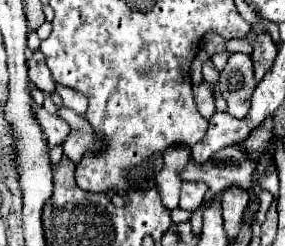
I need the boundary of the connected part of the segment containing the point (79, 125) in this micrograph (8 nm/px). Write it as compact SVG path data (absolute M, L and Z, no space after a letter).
M60 107L58 115L72 127L68 139L62 145L64 147L64 155L70 161L78 163L78 161L82 161L82 157L86 153L96 153L96 151L106 147L106 141L98 139L94 135L92 125L82 115L78 115L78 113L74 113L72 109L66 109L66 107Z

